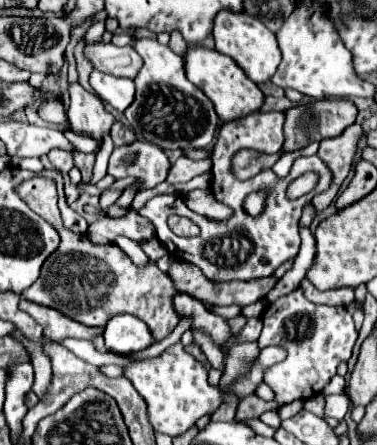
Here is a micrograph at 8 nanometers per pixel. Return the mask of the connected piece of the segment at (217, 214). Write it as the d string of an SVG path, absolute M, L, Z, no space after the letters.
M192 190L184 196L184 200L186 206L210 220L226 220L232 216L232 208L218 202L210 190Z

